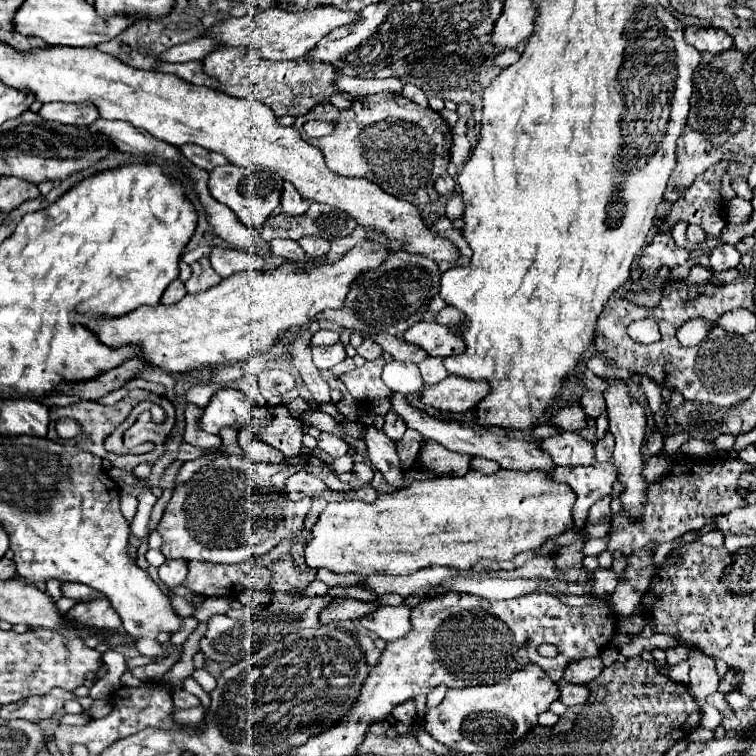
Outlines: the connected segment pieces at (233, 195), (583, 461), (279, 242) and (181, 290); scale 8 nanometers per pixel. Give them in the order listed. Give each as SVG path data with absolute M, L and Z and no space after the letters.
M224 165L210 171L208 189L212 197L224 205L228 205L242 223L250 225L252 229L260 231L266 217L280 205L282 195L282 183L284 179L278 173L272 173L268 169L250 169L250 167L238 167L238 165Z
M558 433L540 443L540 447L552 457L554 465L592 465L594 459L594 447L586 439L582 439L578 433Z
M276 239L276 241L270 241L270 247L272 247L272 253L276 257L282 257L286 261L306 261L306 253L302 251L302 247L298 245L298 241L288 241L288 239Z
M176 279L176 281L164 291L164 295L162 295L162 303L164 303L164 305L174 305L174 303L180 301L186 293L188 293L188 291L186 291L184 283L182 283L180 279Z

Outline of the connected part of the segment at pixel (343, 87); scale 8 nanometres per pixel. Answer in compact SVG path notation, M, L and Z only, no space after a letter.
M338 73L336 79L334 79L334 87L338 91L350 93L352 97L366 97L366 95L376 95L376 93L384 93L384 91L402 93L404 83L396 77L390 77L390 79L362 79L362 77L346 77L346 75Z

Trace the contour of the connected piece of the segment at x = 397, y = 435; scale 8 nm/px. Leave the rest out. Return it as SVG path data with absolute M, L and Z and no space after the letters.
M389 411L384 416L383 431L392 439L392 441L400 441L404 431L406 431L405 421L394 411Z

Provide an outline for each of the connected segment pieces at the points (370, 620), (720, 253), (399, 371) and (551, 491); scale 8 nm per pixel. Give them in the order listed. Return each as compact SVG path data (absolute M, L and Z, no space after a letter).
M406 605L398 607L380 607L378 611L364 615L360 619L362 627L372 631L376 637L384 641L394 641L400 637L406 637L412 631L410 623L410 609Z
M720 245L710 253L710 267L714 271L726 271L734 269L740 263L740 253L736 251L734 245Z
M390 361L386 363L384 371L382 371L382 381L396 393L402 395L414 395L420 397L422 389L424 389L424 381L420 377L420 371L414 363L398 363L398 361Z
M500 469L494 475L480 471L468 471L464 477L434 477L426 481L414 481L410 487L380 495L374 503L364 501L338 501L328 503L318 523L312 527L312 541L304 551L304 559L310 567L326 567L334 573L358 573L358 575L408 575L432 565L444 565L452 569L470 569L478 559L512 561L522 551L538 549L548 537L556 537L572 529L572 505L576 501L574 491L552 481L542 471L506 471Z

